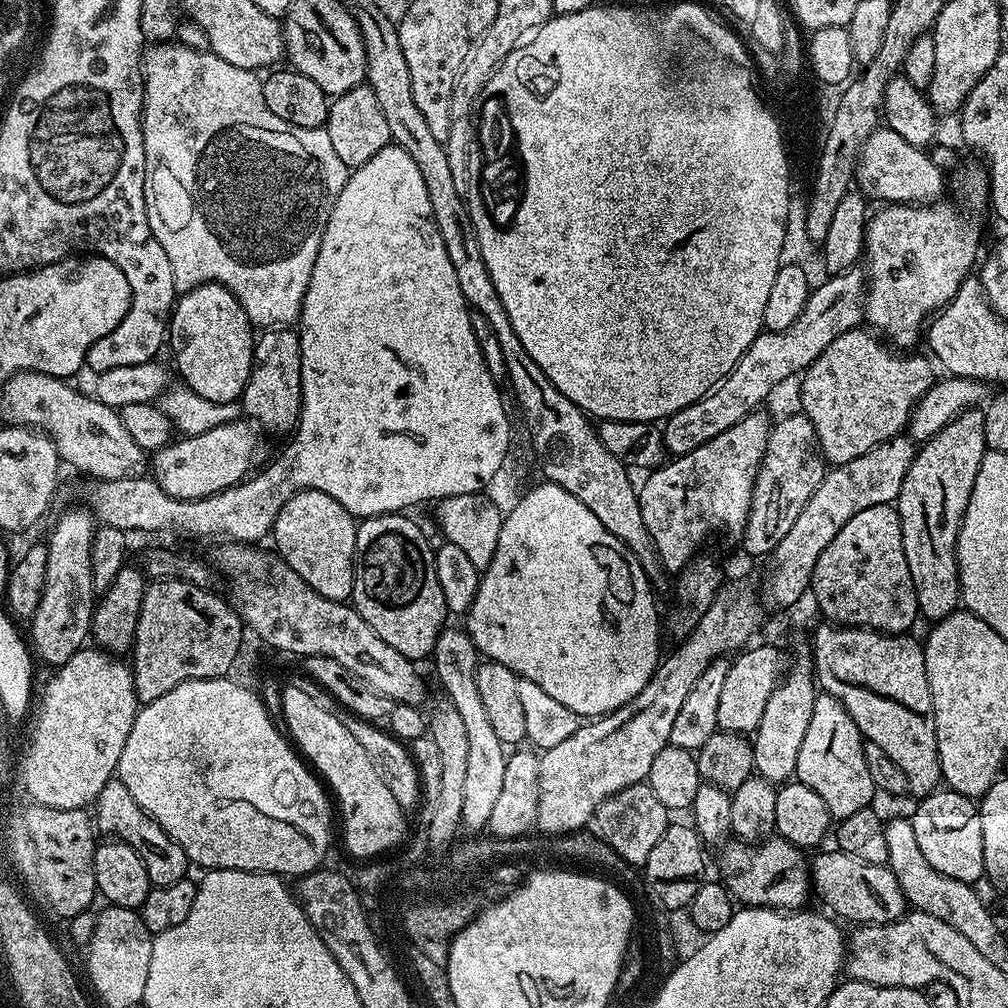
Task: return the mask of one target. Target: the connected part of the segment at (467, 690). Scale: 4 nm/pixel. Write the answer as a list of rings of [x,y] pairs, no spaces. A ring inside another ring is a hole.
[[[452,626],[445,627],[436,643],[435,660],[436,676],[444,687],[443,695],[451,700],[452,705],[458,710],[466,726],[466,735],[470,738],[460,823],[465,833],[467,831],[484,832],[490,822],[493,805],[497,801],[498,794],[501,793],[509,753],[506,751],[506,745],[498,738],[498,734],[494,734],[490,726],[490,718],[486,715],[486,709],[482,707],[482,698],[478,698],[478,686],[474,683],[478,653],[467,631],[460,629],[459,632]]]

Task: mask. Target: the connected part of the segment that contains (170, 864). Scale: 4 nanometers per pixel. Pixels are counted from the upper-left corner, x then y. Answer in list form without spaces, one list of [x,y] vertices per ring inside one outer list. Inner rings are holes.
[[[119,778],[106,782],[95,800],[94,810],[95,827],[99,831],[101,828],[105,837],[121,840],[123,844],[130,846],[130,850],[134,850],[134,854],[138,854],[138,858],[142,858],[148,880],[153,886],[174,886],[174,882],[189,875],[190,862],[182,846],[178,846],[178,842],[174,842],[170,834],[166,834],[166,830],[162,830],[162,826],[158,826],[158,822],[154,822],[154,818],[150,818],[150,814],[146,814],[142,806],[138,806],[138,802],[134,802],[134,794],[126,790]]]

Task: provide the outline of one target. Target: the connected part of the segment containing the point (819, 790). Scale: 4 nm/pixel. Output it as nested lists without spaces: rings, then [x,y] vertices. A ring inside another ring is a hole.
[[[827,694],[817,695],[806,738],[802,738],[802,746],[798,749],[795,779],[810,786],[810,790],[822,798],[833,821],[839,822],[850,818],[850,814],[858,814],[858,810],[869,807],[873,803],[872,796],[877,795],[866,766],[865,743],[854,718],[850,718],[842,702]]]

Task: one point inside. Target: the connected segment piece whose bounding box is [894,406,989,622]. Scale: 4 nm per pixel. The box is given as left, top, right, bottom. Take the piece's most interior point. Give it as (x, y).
(936, 490)

